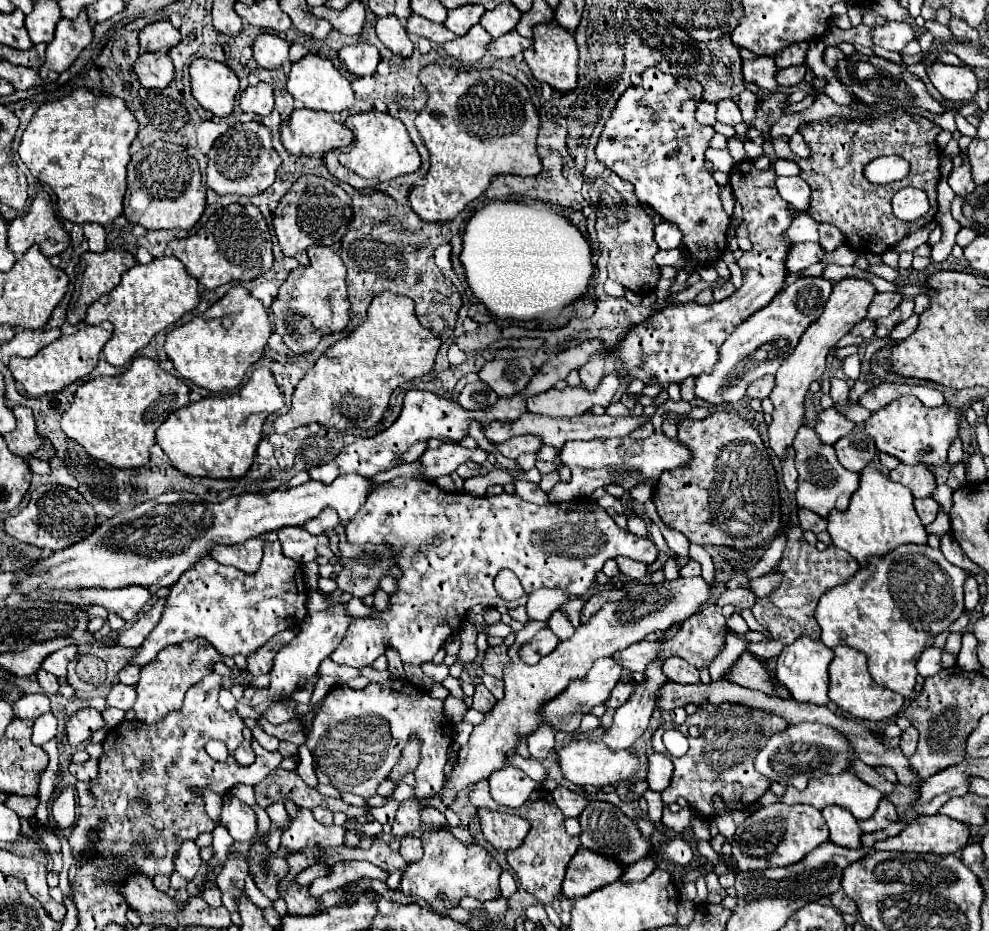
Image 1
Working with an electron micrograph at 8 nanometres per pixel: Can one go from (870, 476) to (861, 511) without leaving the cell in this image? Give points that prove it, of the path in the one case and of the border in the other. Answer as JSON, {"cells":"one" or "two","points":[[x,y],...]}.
{"cells":"one","points":[[866,494]]}

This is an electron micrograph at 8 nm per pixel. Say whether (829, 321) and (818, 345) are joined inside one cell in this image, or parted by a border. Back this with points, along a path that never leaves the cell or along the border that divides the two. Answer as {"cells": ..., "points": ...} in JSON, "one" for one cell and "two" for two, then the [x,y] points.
{"cells":"one","points":[[825,333]]}

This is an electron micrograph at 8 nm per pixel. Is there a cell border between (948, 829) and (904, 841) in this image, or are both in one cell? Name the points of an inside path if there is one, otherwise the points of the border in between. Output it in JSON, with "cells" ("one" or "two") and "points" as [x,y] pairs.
{"cells":"one","points":[[926,840]]}

